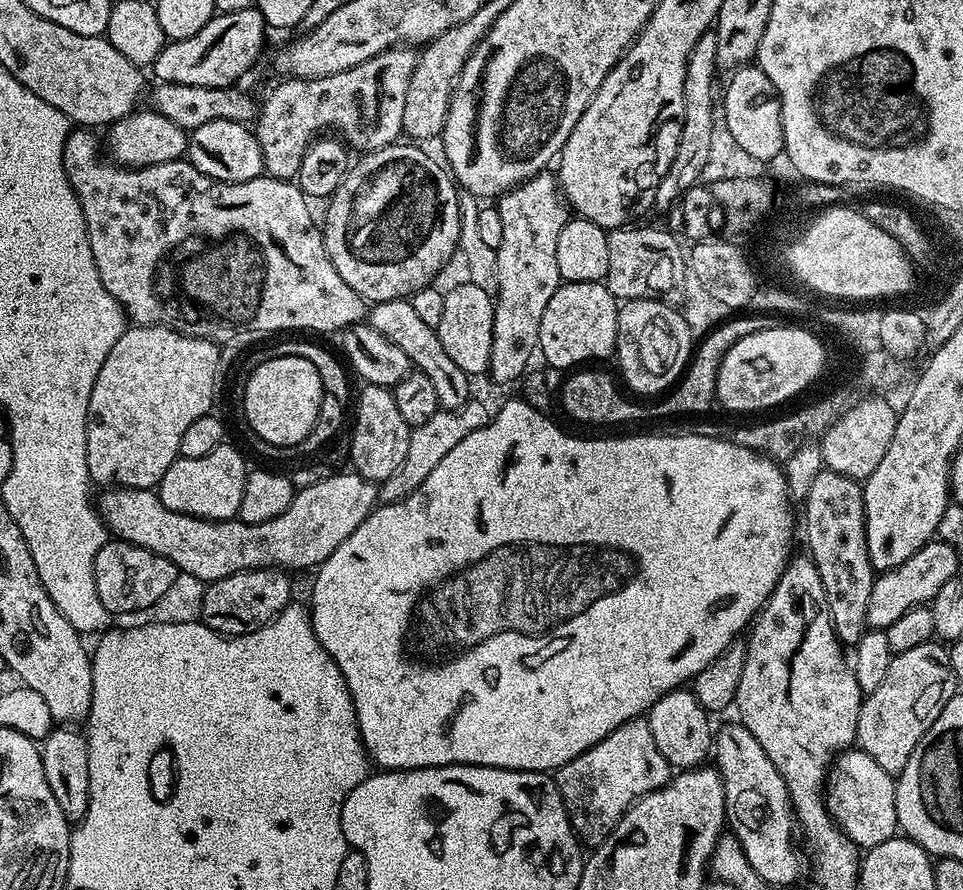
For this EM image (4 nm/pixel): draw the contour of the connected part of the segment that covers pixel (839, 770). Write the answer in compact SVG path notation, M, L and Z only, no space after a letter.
M844 750L839 753L835 757L834 760L834 770L836 766L836 773L831 773L830 782L832 778L832 789L827 789L826 792L826 812L829 817L833 816L835 827L839 828L840 831L846 836L849 840L852 841L853 844L856 845L857 849L867 850L873 848L874 846L878 846L882 842L886 842L887 840L893 839L897 835L898 829L896 827L896 807L894 806L894 798L896 797L896 781L894 779L893 773L887 772L886 770L882 770L882 766L878 766L878 762L874 762L874 758L870 758L870 754L866 754L865 752L859 750Z

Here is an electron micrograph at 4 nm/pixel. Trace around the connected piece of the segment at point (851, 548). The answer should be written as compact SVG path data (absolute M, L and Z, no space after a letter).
M821 471L810 486L807 500L803 501L804 536L808 539L807 555L816 564L818 578L824 587L824 603L832 619L833 633L841 645L854 646L866 631L868 603L872 593L874 573L868 561L868 543L864 538L864 527L860 515L862 488L851 476L839 476L837 472Z

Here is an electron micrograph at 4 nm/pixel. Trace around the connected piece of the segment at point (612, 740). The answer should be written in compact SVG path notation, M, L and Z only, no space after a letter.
M647 719L627 720L618 730L606 732L602 742L590 746L578 758L555 769L554 779L576 839L584 846L601 844L615 830L624 813L648 792L669 783L670 765L654 746Z

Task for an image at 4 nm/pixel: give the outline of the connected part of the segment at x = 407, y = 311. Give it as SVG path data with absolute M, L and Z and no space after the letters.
M407 299L379 301L371 307L368 314L369 320L369 327L378 336L399 346L405 352L409 361L415 367L417 364L419 367L417 369L430 378L443 409L458 410L465 405L466 400L456 400L456 380L460 380L463 371L449 360L449 355L442 350L442 344L437 338L435 328L426 325L426 322L422 322L422 318L415 313L411 301Z

